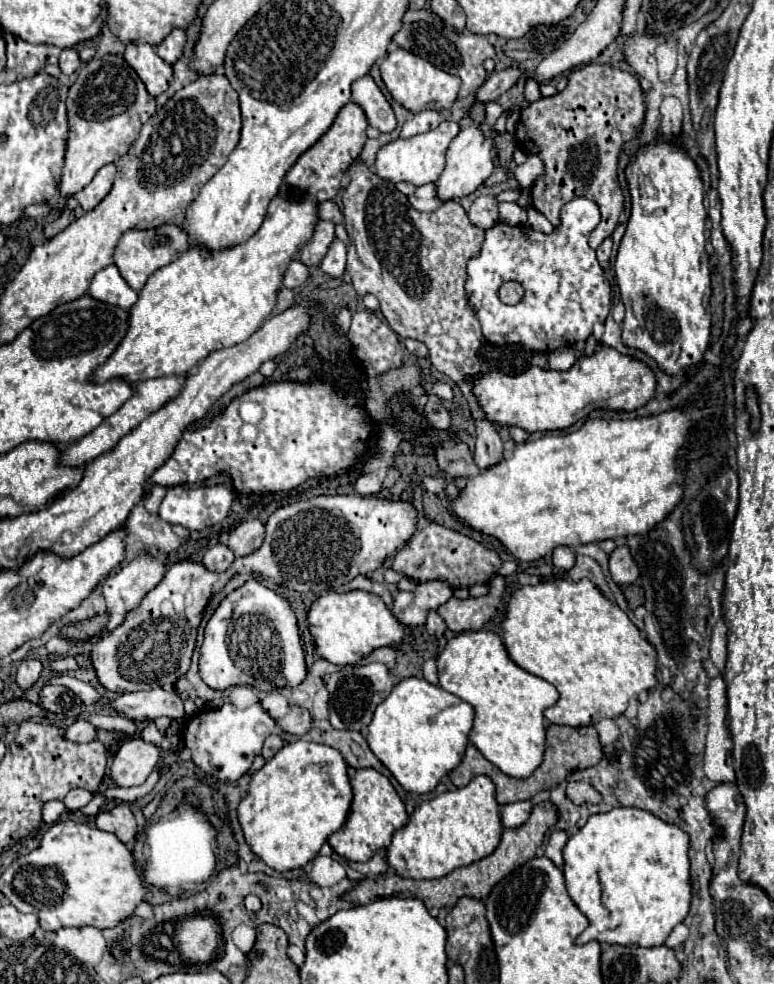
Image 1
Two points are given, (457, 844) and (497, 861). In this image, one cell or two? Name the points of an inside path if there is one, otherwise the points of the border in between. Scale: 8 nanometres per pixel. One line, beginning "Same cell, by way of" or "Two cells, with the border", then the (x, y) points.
Two cells, with the border (393, 872), (401, 877), (418, 880), (444, 877), (459, 867), (471, 865), (471, 863), (491, 855), (501, 842), (504, 828)

